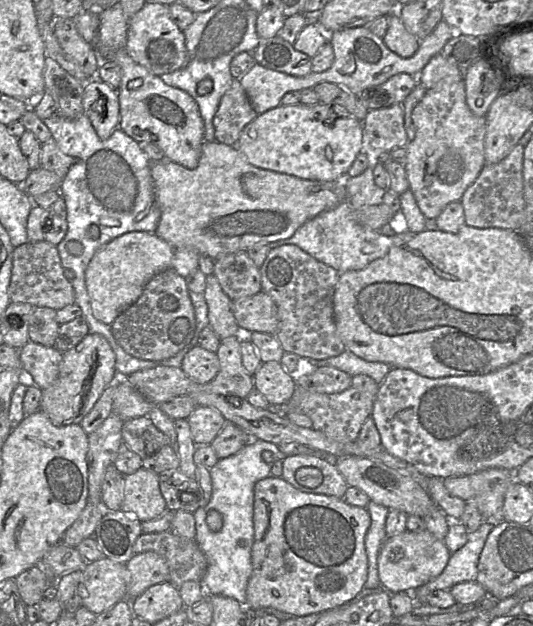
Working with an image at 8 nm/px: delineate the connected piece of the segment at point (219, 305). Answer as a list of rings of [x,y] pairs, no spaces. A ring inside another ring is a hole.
[[[214,274],[206,276],[204,297],[208,308],[209,325],[220,340],[231,336],[239,338],[240,327],[233,313],[233,301],[223,291]]]

